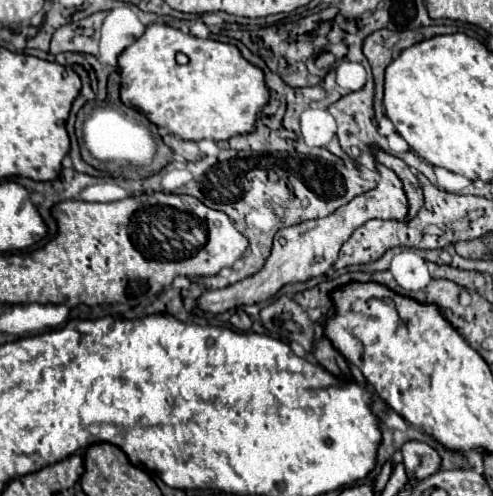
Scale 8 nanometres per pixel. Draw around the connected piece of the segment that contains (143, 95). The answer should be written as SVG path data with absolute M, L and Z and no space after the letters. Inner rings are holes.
M154 23L146 26L144 34L120 54L118 68L122 76L122 102L140 110L152 124L164 126L184 140L228 140L236 134L248 134L254 130L258 110L268 102L268 88L264 84L262 70L246 62L236 46L210 38L202 40L166 24ZM176 52L184 52L190 62L186 66L176 64Z

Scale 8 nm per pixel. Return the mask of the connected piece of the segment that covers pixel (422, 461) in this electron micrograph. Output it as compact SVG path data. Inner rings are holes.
M418 440L406 442L402 446L402 454L404 454L406 472L414 474L418 480L432 476L440 468L440 462L442 462L438 452L432 446Z

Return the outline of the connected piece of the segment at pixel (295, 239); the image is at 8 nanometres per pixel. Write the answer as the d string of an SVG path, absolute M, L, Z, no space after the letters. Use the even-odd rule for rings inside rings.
M378 164L376 170L380 174L380 180L378 180L374 190L360 194L358 198L350 200L346 206L340 206L334 214L330 214L326 218L306 220L306 222L300 222L296 226L278 230L276 236L274 236L272 254L270 254L270 258L266 260L266 264L260 272L256 272L254 276L244 278L236 284L220 288L220 290L204 290L204 294L196 300L196 306L204 312L220 314L220 312L226 312L226 310L236 308L236 306L246 306L246 304L256 304L256 302L270 300L284 284L304 282L312 276L326 274L326 270L336 262L340 246L366 220L370 220L370 218L404 220L406 214L408 214L408 200L406 200L406 194L402 190L402 182L398 180L398 176L390 168L386 168L382 164Z

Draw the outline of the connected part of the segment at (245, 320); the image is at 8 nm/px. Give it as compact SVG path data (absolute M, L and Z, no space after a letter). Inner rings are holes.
M238 308L238 310L230 316L230 324L232 324L238 332L248 332L250 326L252 326L252 320L248 318L248 314L246 314L242 308Z

